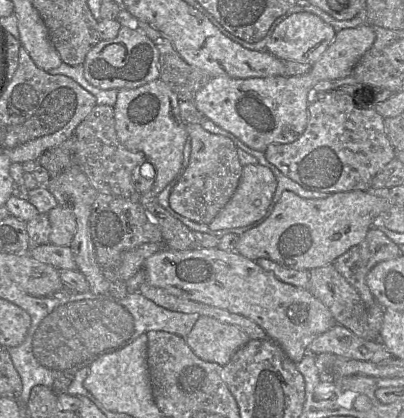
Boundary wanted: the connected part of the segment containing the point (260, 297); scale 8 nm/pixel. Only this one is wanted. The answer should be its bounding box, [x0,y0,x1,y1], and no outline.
[143,248,336,363]

